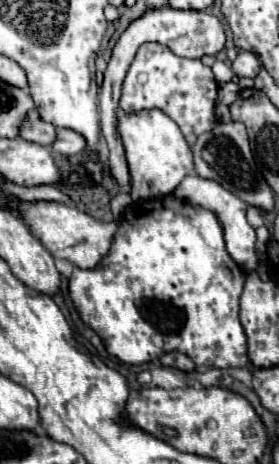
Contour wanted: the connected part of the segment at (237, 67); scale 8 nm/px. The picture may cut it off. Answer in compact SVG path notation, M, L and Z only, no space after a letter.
M239 51L237 59L233 61L233 73L237 77L255 77L259 73L259 61L251 51Z

